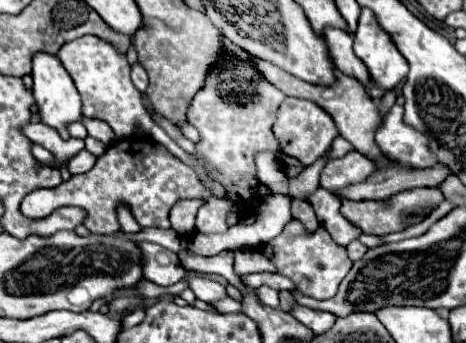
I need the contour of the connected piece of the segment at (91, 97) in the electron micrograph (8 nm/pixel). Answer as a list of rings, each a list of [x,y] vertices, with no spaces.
[[[82,36],[70,44],[64,44],[58,52],[58,58],[70,78],[74,80],[76,90],[82,96],[82,112],[86,118],[98,118],[108,122],[112,132],[118,140],[130,138],[134,128],[142,128],[146,136],[150,136],[154,142],[166,146],[174,156],[178,156],[182,162],[186,162],[190,156],[152,120],[148,110],[142,104],[142,94],[134,88],[130,80],[130,66],[126,60],[126,54],[114,52],[114,46],[106,44],[104,40],[98,40],[96,36]]]

